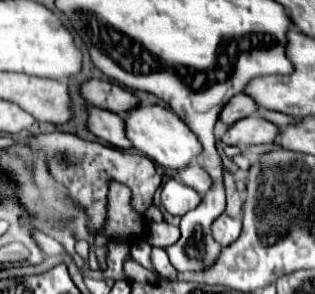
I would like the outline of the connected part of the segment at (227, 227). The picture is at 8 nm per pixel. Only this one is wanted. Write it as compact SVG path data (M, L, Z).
M223 213L215 223L213 223L213 237L225 247L229 243L233 243L241 233L241 221L229 217L227 213Z

